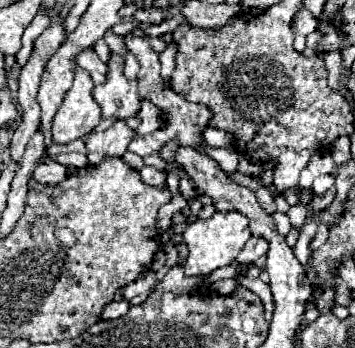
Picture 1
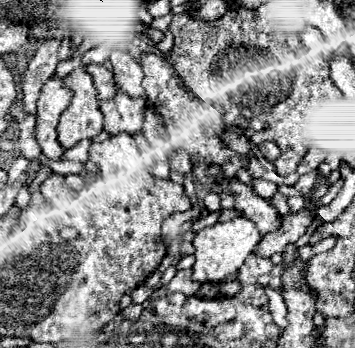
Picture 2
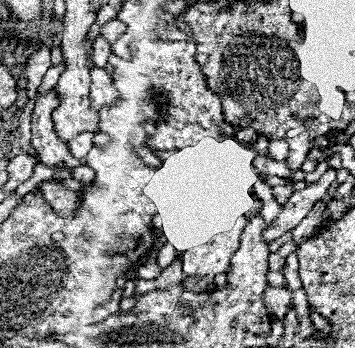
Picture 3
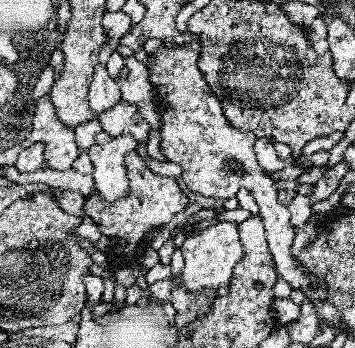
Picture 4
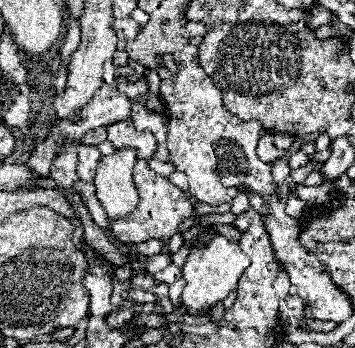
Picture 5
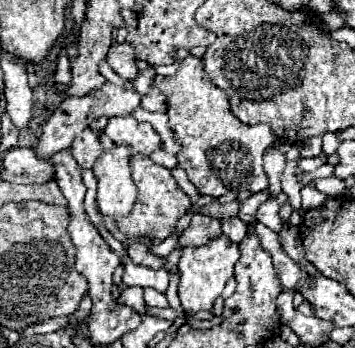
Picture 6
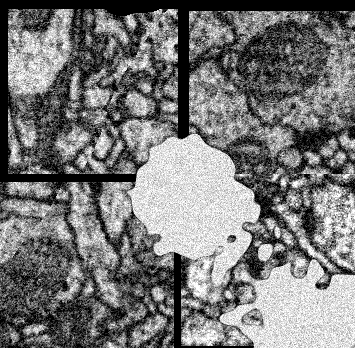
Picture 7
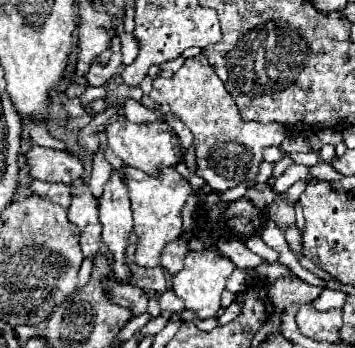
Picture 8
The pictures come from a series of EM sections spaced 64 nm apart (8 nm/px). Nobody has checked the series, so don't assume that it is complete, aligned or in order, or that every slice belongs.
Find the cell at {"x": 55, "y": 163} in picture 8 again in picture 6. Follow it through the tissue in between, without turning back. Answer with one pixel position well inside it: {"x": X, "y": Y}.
{"x": 20, "y": 166}

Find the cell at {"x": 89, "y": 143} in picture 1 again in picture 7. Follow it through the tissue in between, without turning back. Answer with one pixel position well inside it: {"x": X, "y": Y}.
{"x": 115, "y": 199}

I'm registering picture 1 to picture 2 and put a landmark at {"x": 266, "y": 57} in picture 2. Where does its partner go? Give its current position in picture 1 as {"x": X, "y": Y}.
{"x": 274, "y": 57}

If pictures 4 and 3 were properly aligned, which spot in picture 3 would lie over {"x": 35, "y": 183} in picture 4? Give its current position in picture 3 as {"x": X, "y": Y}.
{"x": 33, "y": 190}

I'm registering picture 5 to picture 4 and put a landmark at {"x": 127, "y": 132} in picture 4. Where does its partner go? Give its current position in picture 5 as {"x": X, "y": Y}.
{"x": 130, "y": 140}

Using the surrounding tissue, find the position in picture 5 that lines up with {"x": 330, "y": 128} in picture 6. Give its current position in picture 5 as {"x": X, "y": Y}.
{"x": 327, "y": 120}

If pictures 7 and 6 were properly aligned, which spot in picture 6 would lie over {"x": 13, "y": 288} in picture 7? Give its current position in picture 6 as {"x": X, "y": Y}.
{"x": 12, "y": 290}

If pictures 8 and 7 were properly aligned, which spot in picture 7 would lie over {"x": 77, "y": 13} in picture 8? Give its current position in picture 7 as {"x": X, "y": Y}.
{"x": 79, "y": 31}

